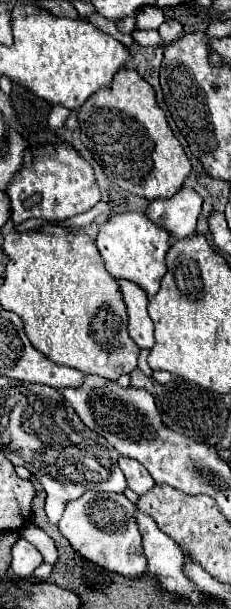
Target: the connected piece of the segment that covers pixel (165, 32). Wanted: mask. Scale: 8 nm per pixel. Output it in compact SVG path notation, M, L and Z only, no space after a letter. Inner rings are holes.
M165 20L159 26L157 32L161 34L161 38L163 38L165 44L171 44L171 42L175 42L175 40L179 40L183 36L183 26L177 20Z

